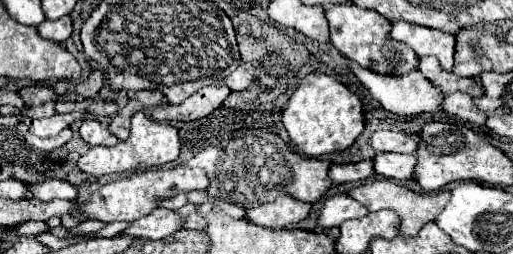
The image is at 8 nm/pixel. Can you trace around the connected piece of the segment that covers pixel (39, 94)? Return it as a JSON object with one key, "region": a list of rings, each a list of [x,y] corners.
{"region":[[[28,85],[18,91],[18,95],[24,99],[26,107],[36,107],[46,101],[58,101],[58,95],[54,93],[52,87],[46,85]]]}

